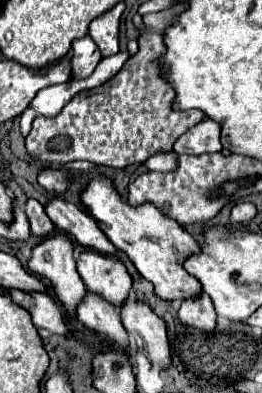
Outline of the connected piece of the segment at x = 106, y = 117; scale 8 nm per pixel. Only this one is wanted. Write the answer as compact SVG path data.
M148 29L144 35L140 35L138 43L138 53L130 57L112 79L100 87L74 95L56 117L34 119L26 137L26 151L34 161L70 163L84 159L96 165L122 169L130 163L144 163L158 151L170 151L182 133L204 119L198 109L174 109L176 93L160 71L160 61L166 53L162 37Z

